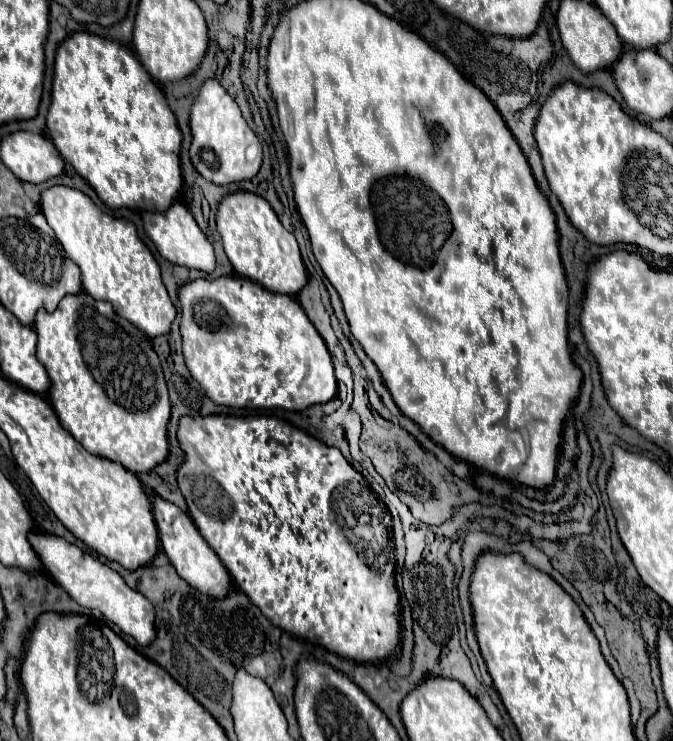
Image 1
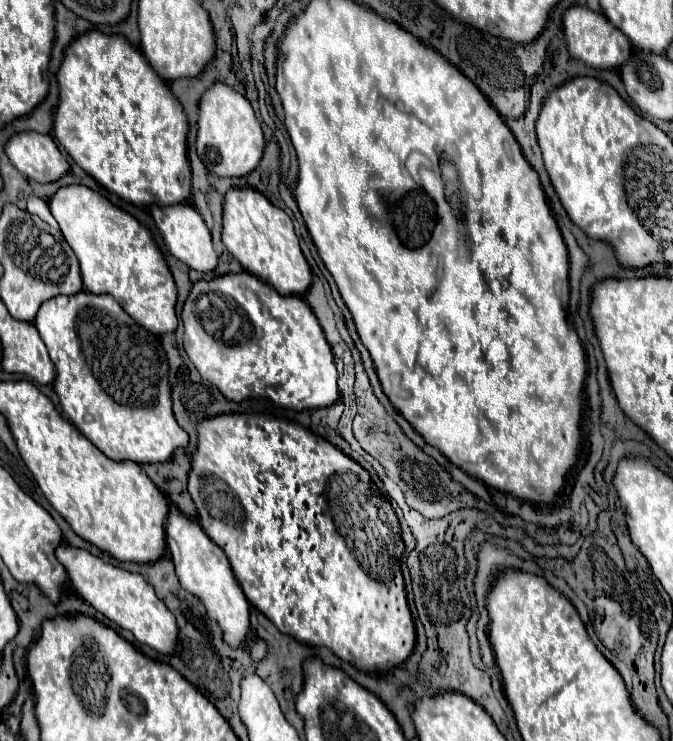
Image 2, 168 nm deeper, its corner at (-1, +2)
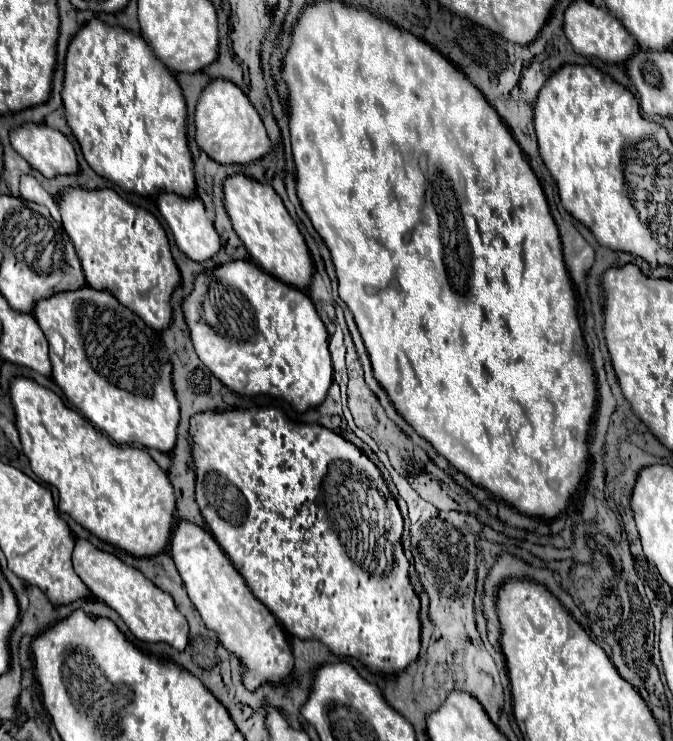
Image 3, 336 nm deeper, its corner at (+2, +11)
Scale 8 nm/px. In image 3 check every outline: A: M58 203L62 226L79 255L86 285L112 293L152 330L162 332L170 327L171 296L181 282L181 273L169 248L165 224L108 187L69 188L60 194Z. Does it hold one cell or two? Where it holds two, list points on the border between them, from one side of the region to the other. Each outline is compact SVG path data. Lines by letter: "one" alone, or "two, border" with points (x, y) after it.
A: one

